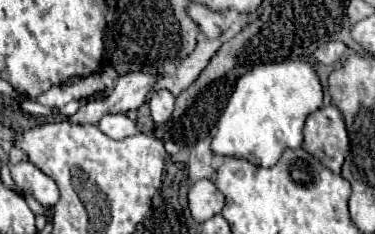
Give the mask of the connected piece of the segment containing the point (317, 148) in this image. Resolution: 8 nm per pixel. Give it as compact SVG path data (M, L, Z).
M335 106L315 110L305 122L303 148L319 158L333 174L341 174L345 154L349 150L349 136L341 112Z

